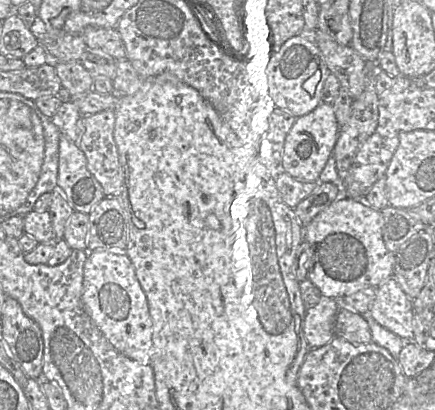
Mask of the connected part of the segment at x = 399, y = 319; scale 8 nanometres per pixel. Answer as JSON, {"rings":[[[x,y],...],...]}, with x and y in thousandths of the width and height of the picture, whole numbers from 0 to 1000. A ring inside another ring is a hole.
{"rings":[[[903,678],[864,700],[862,724],[846,761],[869,790],[926,829],[947,827],[949,734]]]}

